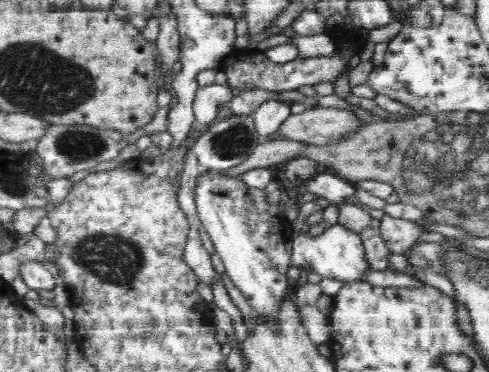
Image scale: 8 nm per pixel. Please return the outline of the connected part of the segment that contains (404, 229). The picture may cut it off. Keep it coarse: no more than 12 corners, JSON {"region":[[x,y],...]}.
{"region":[[384,213],[379,228],[391,253],[404,254],[422,233],[419,223]]}

